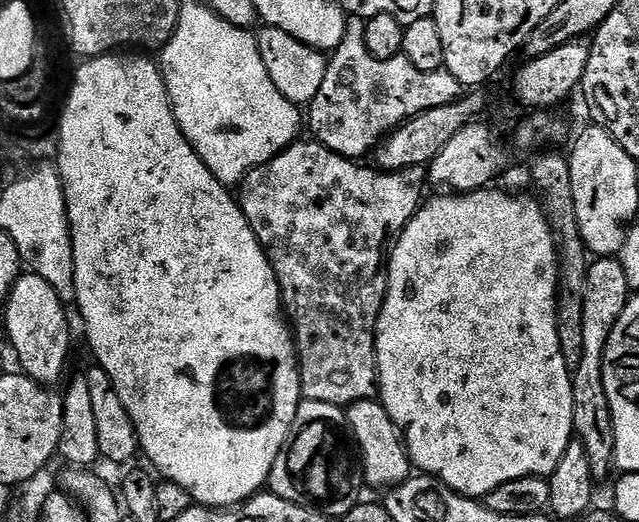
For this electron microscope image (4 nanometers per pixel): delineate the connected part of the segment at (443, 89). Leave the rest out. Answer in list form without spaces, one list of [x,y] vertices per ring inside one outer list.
[[[353,16],[347,17],[344,40],[329,55],[324,72],[324,84],[320,84],[320,92],[310,101],[308,107],[308,130],[320,144],[324,144],[332,152],[351,160],[362,160],[371,153],[386,135],[402,126],[412,116],[420,112],[428,112],[428,108],[440,108],[444,104],[452,104],[461,98],[464,88],[456,76],[446,69],[436,72],[420,72],[420,68],[412,68],[408,60],[401,56],[392,60],[376,60],[372,52],[368,52],[368,44],[364,44],[365,21]]]

